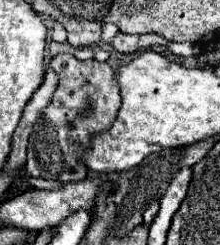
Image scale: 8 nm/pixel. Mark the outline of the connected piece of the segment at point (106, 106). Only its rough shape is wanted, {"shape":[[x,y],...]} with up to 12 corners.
{"shape":[[53,55],[51,105],[31,133],[25,171],[87,177],[83,149],[121,103],[115,71]]}

